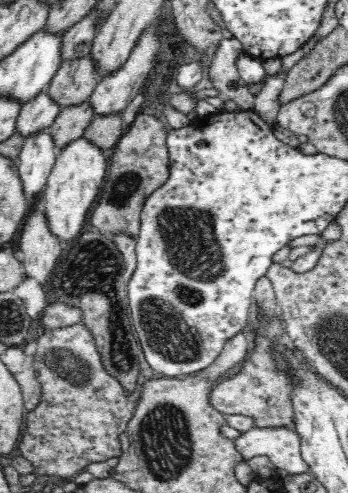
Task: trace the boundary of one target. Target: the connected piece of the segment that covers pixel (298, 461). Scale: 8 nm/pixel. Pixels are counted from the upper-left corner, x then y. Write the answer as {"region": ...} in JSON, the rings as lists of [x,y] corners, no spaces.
{"region":[[[251,428],[233,439],[233,444],[243,459],[266,455],[288,475],[299,475],[310,468],[300,450],[300,435],[287,428]]]}

